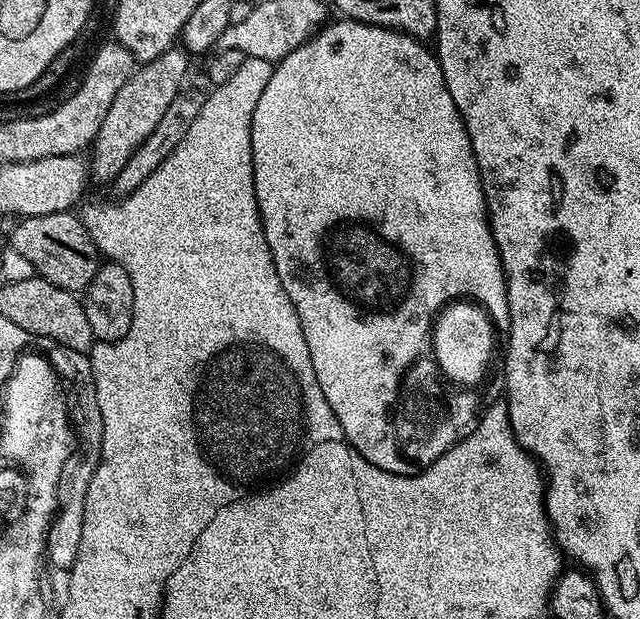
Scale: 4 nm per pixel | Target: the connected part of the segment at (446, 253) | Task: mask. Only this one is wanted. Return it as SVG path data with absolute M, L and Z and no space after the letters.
M352 20L330 21L325 24L312 38L306 40L301 47L295 48L286 58L277 62L273 67L271 80L267 80L267 88L259 96L259 104L255 104L255 112L251 116L251 156L253 157L253 179L255 180L255 200L259 208L259 216L263 224L263 232L267 236L267 244L271 248L271 256L275 260L275 272L279 272L279 280L283 284L283 292L291 296L291 304L295 304L295 312L303 324L303 340L307 340L307 352L311 352L311 368L315 368L315 380L319 380L319 388L323 388L323 396L327 396L327 404L331 404L331 412L335 412L335 420L339 420L339 428L343 428L345 438L375 468L383 468L392 474L414 473L415 466L408 462L408 457L398 450L393 450L393 434L389 434L389 418L385 418L385 410L389 410L389 402L393 402L393 386L397 386L397 374L401 374L401 366L417 354L417 346L421 346L421 338L425 338L425 326L429 326L429 314L433 314L433 306L445 298L445 294L477 294L489 310L493 310L493 318L501 322L501 326L509 326L509 305L507 304L507 284L505 283L505 269L489 227L489 213L485 207L485 193L481 187L481 173L479 164L475 160L475 152L471 148L469 133L465 122L461 119L459 108L455 108L455 100L451 100L451 92L447 88L447 80L443 80L443 68L437 63L437 55L429 50L424 41L412 38L402 30L388 30L386 26L373 26L369 22L355 22Z

